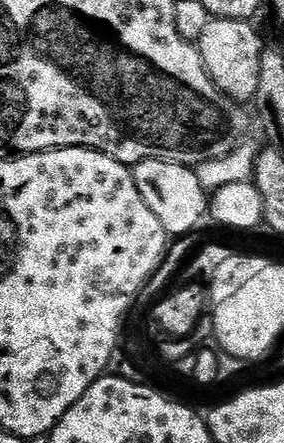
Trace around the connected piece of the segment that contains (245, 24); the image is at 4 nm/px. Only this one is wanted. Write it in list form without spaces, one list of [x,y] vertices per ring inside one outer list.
[[[212,17],[197,42],[199,54],[205,63],[205,71],[209,71],[219,90],[236,103],[250,102],[254,98],[257,79],[261,76],[261,55],[265,42],[253,26],[251,21]]]

